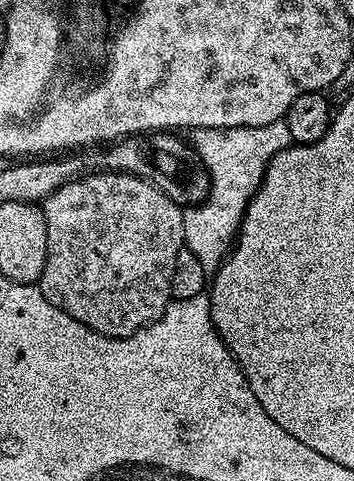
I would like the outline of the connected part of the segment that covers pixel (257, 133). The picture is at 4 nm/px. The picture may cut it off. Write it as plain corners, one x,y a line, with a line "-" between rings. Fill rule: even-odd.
279,120
265,126
234,126
228,130
198,130
191,135
190,145
195,157
208,169
208,182
212,187
208,190
208,199
201,206
184,210
184,244
186,249
194,252
198,260
202,260
202,268
209,272
219,270
220,263
228,257
236,235
240,233
240,223
244,221
244,213
256,191
260,189
260,181
268,167
268,161
280,150
287,150
290,145
287,121

